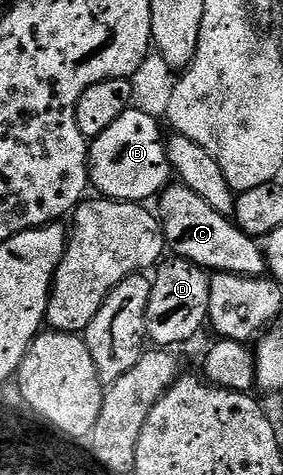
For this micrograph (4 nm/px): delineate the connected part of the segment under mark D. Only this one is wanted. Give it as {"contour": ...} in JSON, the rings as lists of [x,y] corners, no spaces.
{"contour":[[[173,256],[171,260],[165,260],[155,270],[156,277],[151,278],[152,290],[150,303],[146,307],[144,331],[147,340],[156,347],[176,347],[172,345],[190,340],[203,325],[205,328],[208,321],[209,274],[200,266],[184,261],[181,257]]]}

